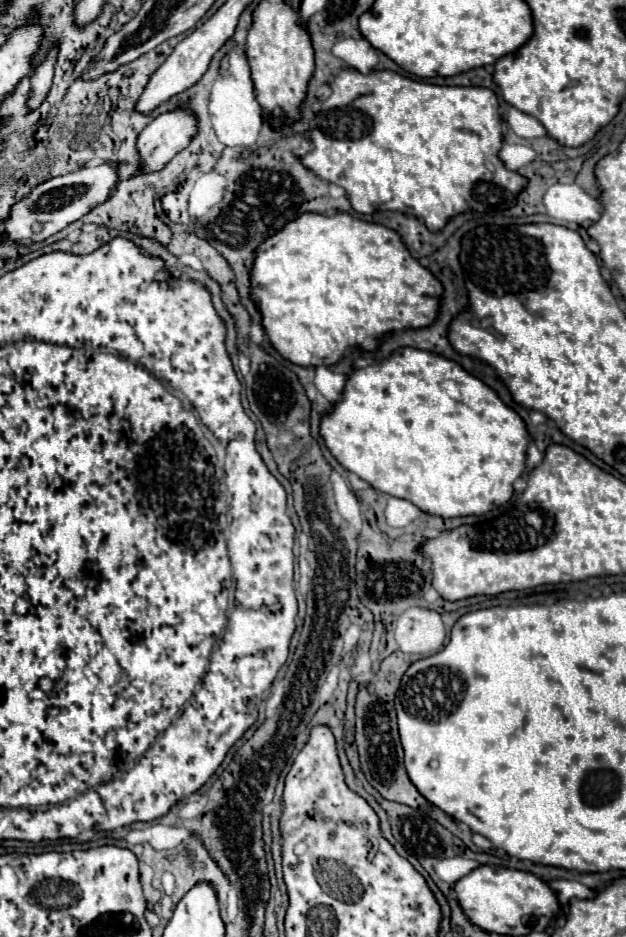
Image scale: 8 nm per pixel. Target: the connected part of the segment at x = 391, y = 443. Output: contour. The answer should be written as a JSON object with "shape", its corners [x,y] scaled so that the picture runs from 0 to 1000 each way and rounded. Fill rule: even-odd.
{"shape":[[[639,371],[639,374],[633,374],[633,378],[626,378],[620,384],[613,384],[607,388],[594,388],[594,391],[565,395],[562,401],[553,406],[550,427],[534,433],[527,444],[514,446],[511,463],[518,465],[521,476],[530,482],[530,487],[556,504],[572,506],[578,512],[591,514],[601,523],[607,523],[613,527],[623,527],[623,529],[633,529],[633,531],[649,531],[652,536],[665,538],[674,546],[684,546],[684,549],[693,549],[693,551],[703,551],[703,553],[770,551],[770,549],[776,549],[776,546],[808,538],[821,529],[818,517],[840,502],[840,480],[843,480],[843,474],[850,472],[850,467],[847,467],[847,463],[840,459],[837,448],[818,435],[812,435],[783,412],[776,412],[757,399],[744,397],[732,386],[716,384],[716,382],[709,382],[703,378],[681,376],[681,374],[665,374],[665,371]]]}

